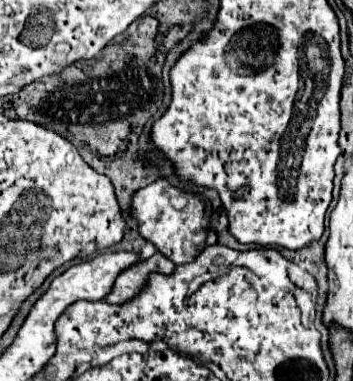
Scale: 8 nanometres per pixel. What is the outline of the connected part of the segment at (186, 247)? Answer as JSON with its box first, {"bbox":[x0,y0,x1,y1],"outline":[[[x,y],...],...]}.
{"bbox":[130,179,208,265],"outline":[[[158,179],[132,195],[130,215],[136,219],[140,235],[154,243],[158,253],[172,259],[176,265],[192,261],[202,249],[200,243],[206,239],[208,217],[204,215],[204,203],[198,197],[172,187],[164,179]]]}

